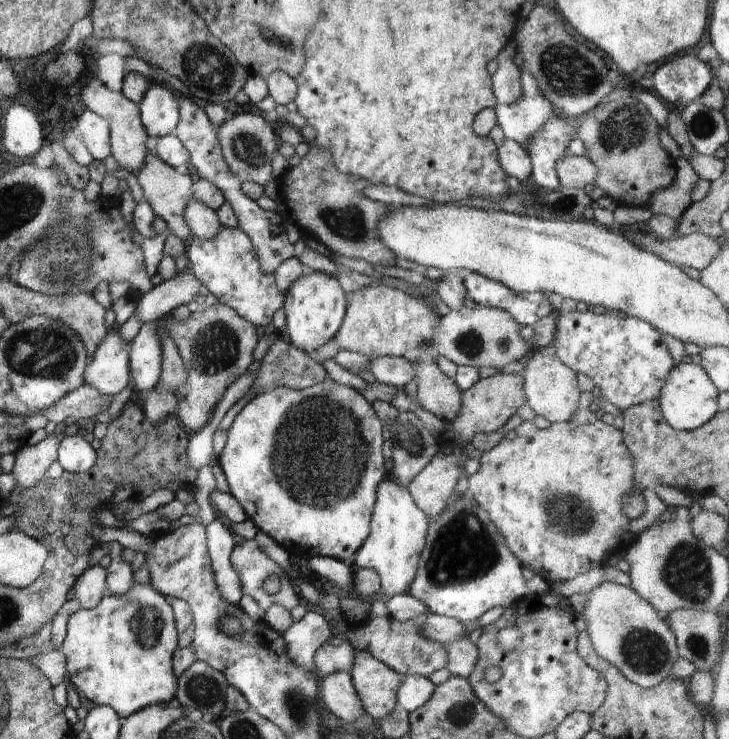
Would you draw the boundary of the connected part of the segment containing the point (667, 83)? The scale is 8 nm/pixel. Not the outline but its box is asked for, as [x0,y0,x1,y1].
[651,55,712,109]

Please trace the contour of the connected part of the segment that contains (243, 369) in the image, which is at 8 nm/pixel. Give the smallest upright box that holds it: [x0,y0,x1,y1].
[166,303,258,434]

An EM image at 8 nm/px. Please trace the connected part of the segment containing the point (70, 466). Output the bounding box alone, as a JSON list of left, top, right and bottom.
[57,435,97,474]

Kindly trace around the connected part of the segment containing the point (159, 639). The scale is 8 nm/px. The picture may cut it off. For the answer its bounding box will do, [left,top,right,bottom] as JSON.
[50,582,178,720]

